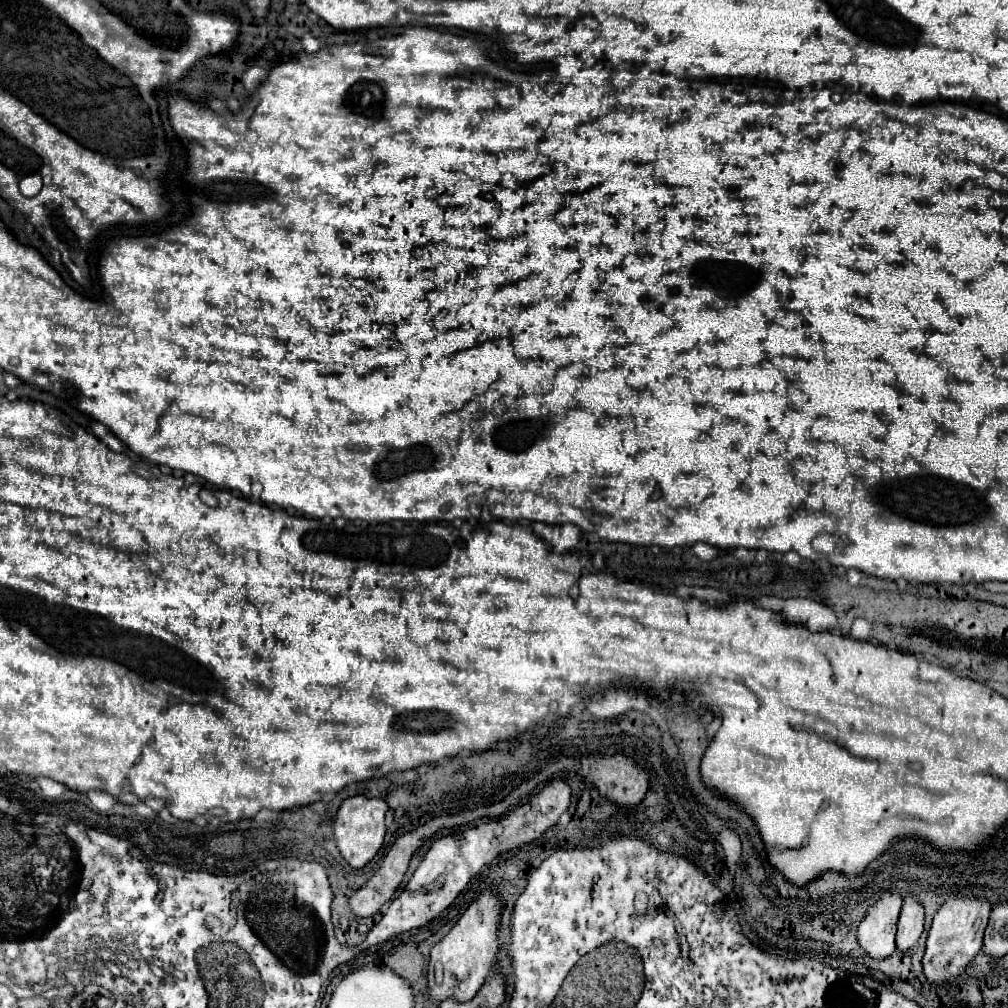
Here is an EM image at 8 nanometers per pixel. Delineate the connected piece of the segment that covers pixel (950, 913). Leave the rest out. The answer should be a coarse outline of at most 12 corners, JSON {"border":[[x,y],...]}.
{"border":[[949,897],[921,959],[943,985],[981,951],[991,905]]}

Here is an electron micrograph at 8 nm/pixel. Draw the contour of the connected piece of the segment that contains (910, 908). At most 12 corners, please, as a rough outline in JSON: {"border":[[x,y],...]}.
{"border":[[907,897],[897,925],[897,951],[915,949],[923,907]]}

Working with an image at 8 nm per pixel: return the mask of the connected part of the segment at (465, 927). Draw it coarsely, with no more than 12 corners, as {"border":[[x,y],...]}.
{"border":[[483,891],[431,949],[427,995],[469,1001],[497,953],[501,899]]}

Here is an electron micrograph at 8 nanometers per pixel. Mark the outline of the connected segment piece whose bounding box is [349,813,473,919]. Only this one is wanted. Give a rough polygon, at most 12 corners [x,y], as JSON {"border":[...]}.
{"border":[[473,815],[435,817],[401,835],[383,865],[349,899],[355,917],[373,917],[391,901],[419,841]]}

